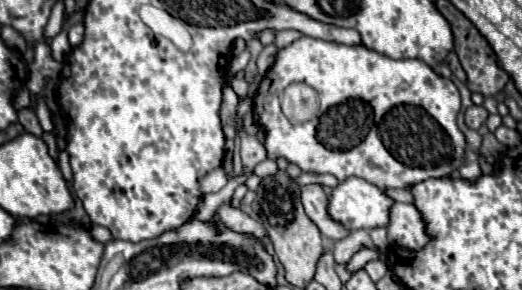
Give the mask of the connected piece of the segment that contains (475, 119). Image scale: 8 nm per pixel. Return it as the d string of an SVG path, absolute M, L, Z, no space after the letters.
M470 106L470 108L466 110L464 118L466 118L466 126L468 126L468 128L478 130L478 128L486 122L488 112L486 112L486 108L484 108L484 106Z

